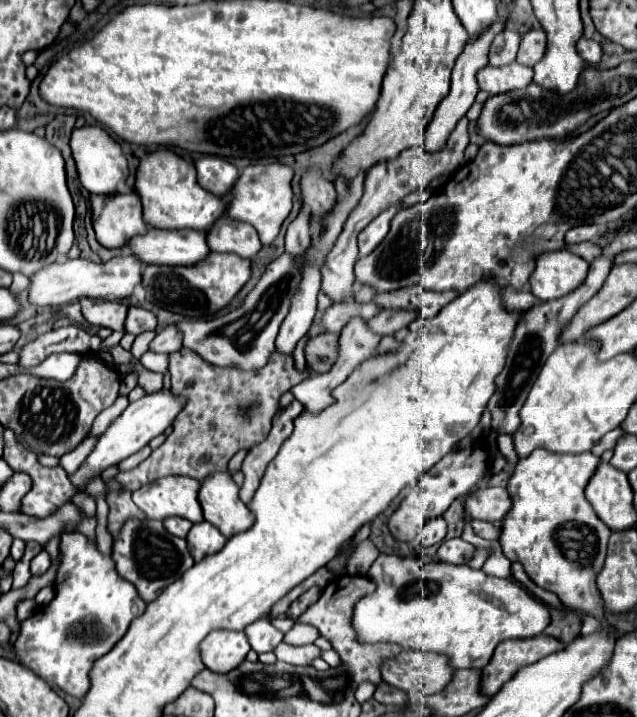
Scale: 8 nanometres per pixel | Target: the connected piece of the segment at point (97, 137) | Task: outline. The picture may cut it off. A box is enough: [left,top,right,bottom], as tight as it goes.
[70,126,128,194]

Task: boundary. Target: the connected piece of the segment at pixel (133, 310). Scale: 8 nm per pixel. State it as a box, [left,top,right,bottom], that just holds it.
[126,306,156,336]

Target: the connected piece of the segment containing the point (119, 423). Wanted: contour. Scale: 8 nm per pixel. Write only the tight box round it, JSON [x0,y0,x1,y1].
[70,388,186,490]

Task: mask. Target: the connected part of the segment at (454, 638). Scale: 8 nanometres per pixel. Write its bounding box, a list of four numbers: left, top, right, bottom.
[352,554,550,668]

